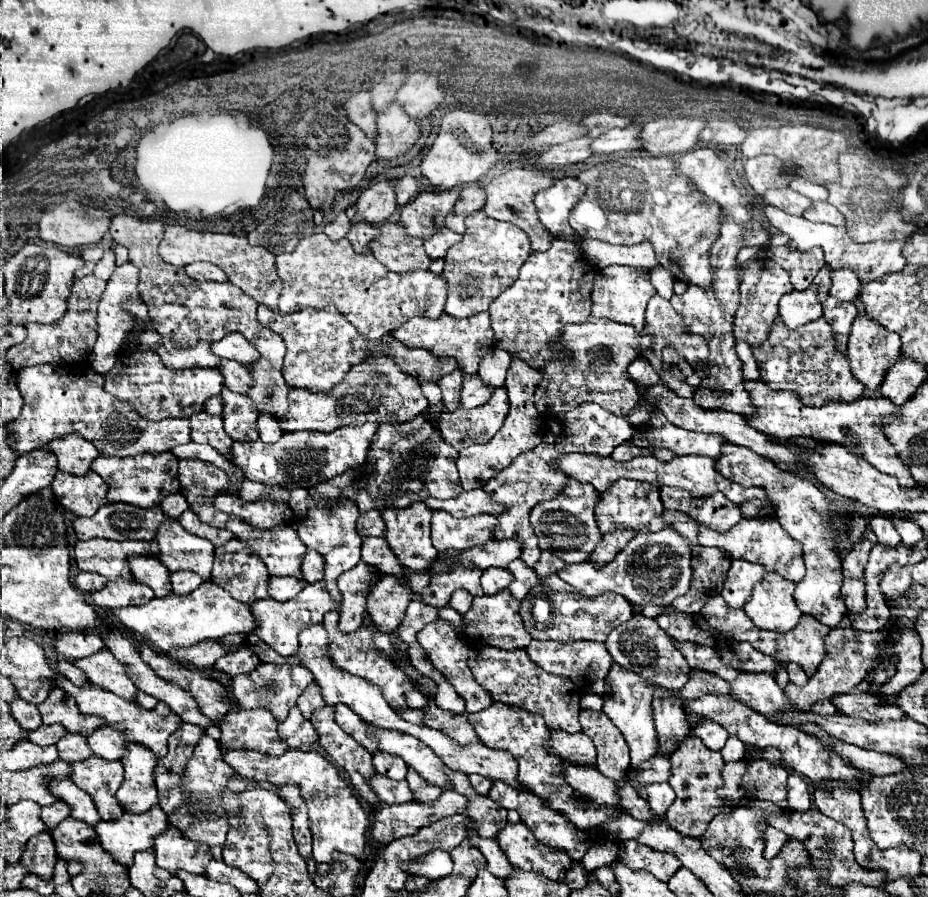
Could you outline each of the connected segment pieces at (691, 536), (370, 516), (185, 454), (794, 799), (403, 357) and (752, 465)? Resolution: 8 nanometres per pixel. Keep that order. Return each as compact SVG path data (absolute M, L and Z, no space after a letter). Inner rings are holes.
M689 520L689 524L673 524L679 532L683 532L683 536L691 542L691 550L697 548L697 522Z
M363 512L357 520L357 532L361 536L385 536L385 522L381 512Z
M189 442L189 444L183 444L183 446L177 446L171 450L179 460L205 460L205 462L211 462L219 468L225 468L229 472L229 468L233 468L233 464L229 460L225 460L215 448L209 448L209 444L195 444L195 442Z
M791 774L789 776L789 782L787 782L787 802L789 802L789 808L791 810L797 810L797 812L805 812L811 806L809 786L797 774Z
M387 334L383 342L389 346L387 356L395 360L401 372L417 378L419 382L439 382L449 372L457 370L455 360L437 360L437 356L433 356L431 352L405 348L403 344L399 344L399 340L393 340L391 334Z
M725 442L725 446L721 448L719 458L715 460L715 470L745 488L747 486L765 488L767 498L775 504L775 518L795 540L803 544L803 560L805 560L807 572L805 572L805 578L795 586L795 602L799 610L803 614L813 616L825 626L831 626L831 628L839 626L847 616L847 608L845 608L845 602L841 600L843 574L841 574L839 552L833 548L835 530L829 524L833 514L827 512L827 506L829 506L827 496L811 482L801 480L785 470L779 470L773 462L757 456L755 452L749 452L749 448L741 448L729 442Z

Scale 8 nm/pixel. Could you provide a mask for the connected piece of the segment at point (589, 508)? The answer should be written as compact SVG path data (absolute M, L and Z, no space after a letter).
M571 478L569 486L557 498L537 504L537 508L533 508L531 512L531 526L539 538L539 548L553 554L569 552L569 558L559 558L565 560L567 564L585 562L601 540L601 532L593 516L597 500L599 500L599 492L595 488L589 488L589 484L581 484Z

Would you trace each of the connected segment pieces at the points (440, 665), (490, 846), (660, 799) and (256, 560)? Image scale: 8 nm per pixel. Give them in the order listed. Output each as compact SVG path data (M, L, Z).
M437 620L429 626L425 626L419 634L417 634L417 640L419 644L425 648L431 664L441 672L445 674L445 678L457 688L457 692L461 694L461 698L467 702L467 712L479 712L479 710L485 710L489 708L489 704L493 702L491 700L491 694L487 690L483 690L477 680L473 680L473 674L469 672L469 666L467 666L467 652L469 648L463 646L455 634L455 628L451 622L445 622L445 620Z
M471 832L469 840L473 840L473 844L477 844L477 848L481 848L481 852L483 852L483 856L485 856L485 860L487 860L489 872L491 872L493 876L505 880L505 878L509 876L509 872L511 872L511 864L509 864L509 860L507 860L505 852L501 852L497 840L485 840L485 838L481 838L477 832Z
M663 782L663 784L649 784L649 786L645 788L645 792L647 792L649 810L651 810L655 816L663 818L665 812L667 812L667 808L669 808L669 806L673 804L673 800L675 800L673 788L671 788L667 782Z
M233 537L223 546L215 548L213 582L217 586L225 588L235 600L245 602L245 604L253 604L255 600L267 598L269 596L267 594L267 580L269 580L269 572L267 572L265 564L261 562L261 558L256 555L255 551L240 539Z

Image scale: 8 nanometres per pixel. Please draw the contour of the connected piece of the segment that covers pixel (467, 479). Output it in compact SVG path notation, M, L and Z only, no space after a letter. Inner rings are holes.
M513 360L509 372L507 372L507 380L505 380L505 388L509 392L509 416L503 424L503 428L483 446L469 446L459 454L457 460L457 468L459 468L459 478L461 478L461 486L463 490L473 490L473 488L483 488L483 484L489 482L489 478L497 476L503 468L507 468L519 454L533 450L537 444L541 444L541 436L545 436L545 416L535 408L533 402L533 394L535 388L541 382L541 372L529 368L527 364L521 364L519 360Z

